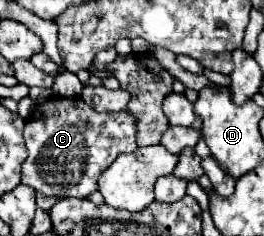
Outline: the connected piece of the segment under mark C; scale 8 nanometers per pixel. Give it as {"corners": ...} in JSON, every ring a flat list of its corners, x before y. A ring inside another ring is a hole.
{"corners":[[77,97,77,105,73,99,45,99,35,105,33,115,25,121,25,147,27,159,23,163,23,177,21,183,33,187,41,195,53,197,87,197,97,191,97,177,105,171,119,153,137,151,137,127,133,115,129,111,121,113,97,113,89,107,81,97]]}

